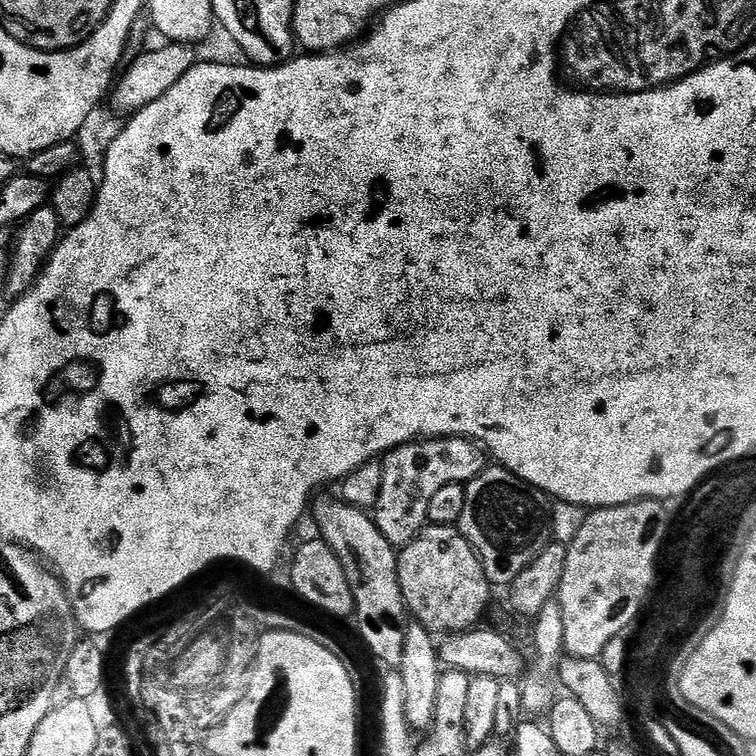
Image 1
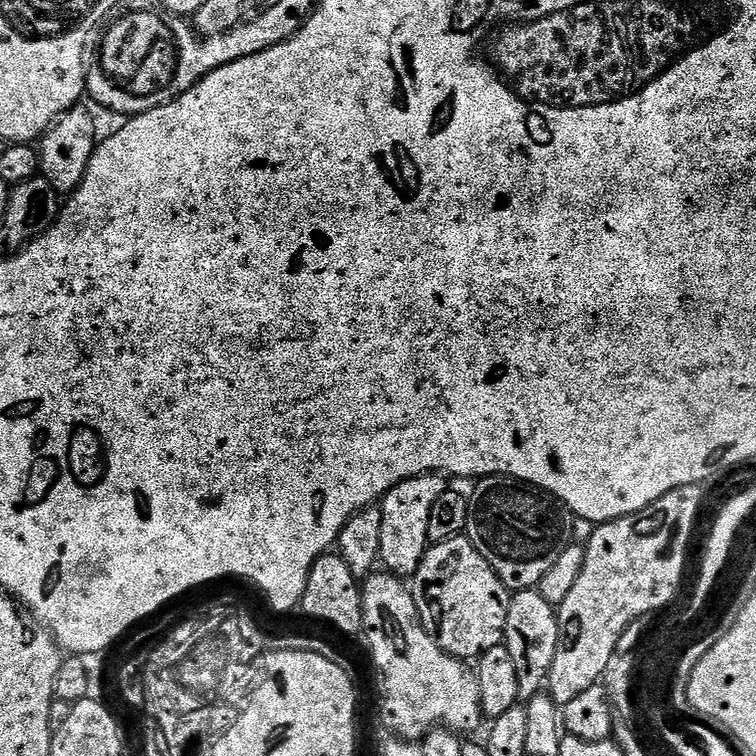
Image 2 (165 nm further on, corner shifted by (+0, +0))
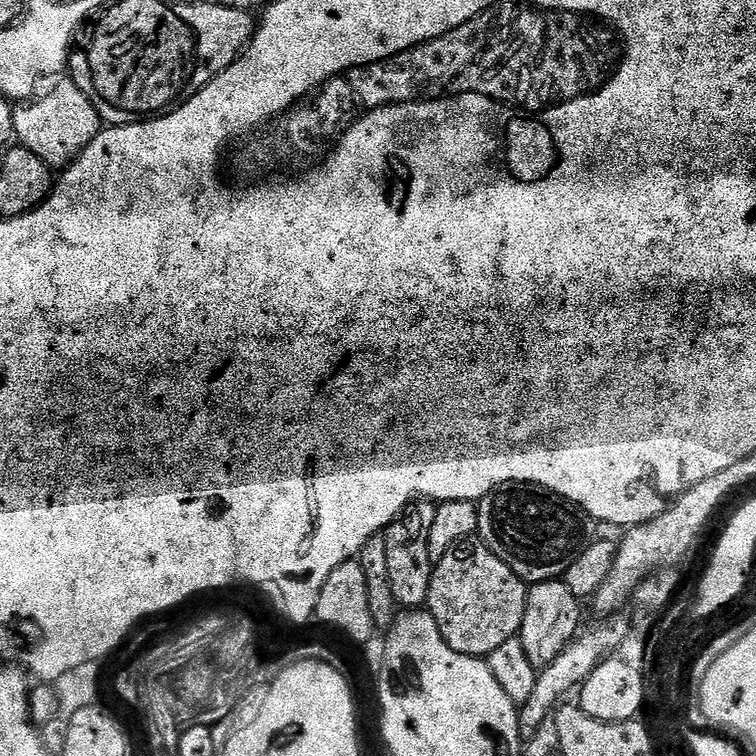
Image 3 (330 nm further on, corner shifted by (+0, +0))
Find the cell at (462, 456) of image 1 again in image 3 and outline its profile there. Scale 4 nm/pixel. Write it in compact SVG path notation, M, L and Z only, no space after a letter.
M417 500L385 528L386 558L390 573L390 590L394 590L397 605L404 610L420 610L427 605L430 578L434 562L430 558L430 526L434 523L436 504L431 500Z

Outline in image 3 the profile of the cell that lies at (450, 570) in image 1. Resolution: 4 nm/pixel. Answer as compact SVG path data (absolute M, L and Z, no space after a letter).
M479 538L463 540L435 561L426 611L438 622L442 638L458 654L487 658L502 642L518 635L529 585Z

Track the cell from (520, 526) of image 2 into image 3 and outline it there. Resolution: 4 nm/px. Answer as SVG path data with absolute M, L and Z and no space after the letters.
M503 484L478 501L479 539L529 586L561 579L581 548L588 547L590 535L588 536L586 529L580 528L579 519L581 520L581 517L575 504L563 500L558 494L547 492L538 484Z

